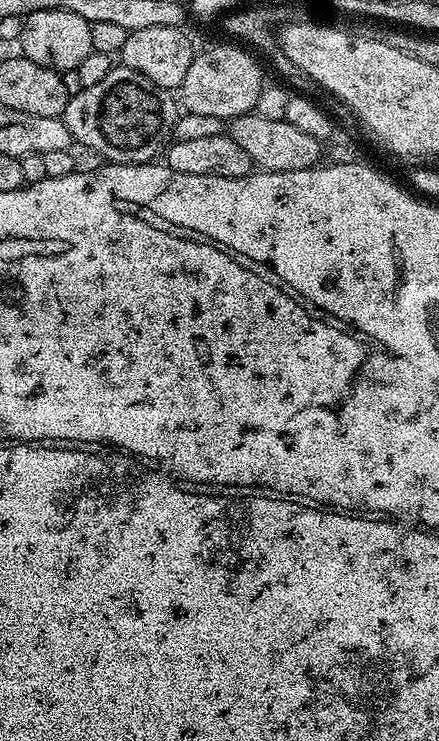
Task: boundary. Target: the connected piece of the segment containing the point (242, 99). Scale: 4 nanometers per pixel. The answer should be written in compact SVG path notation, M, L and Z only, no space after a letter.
M232 42L226 43L230 44L216 44L205 52L197 51L193 55L190 70L186 70L186 78L180 83L178 89L178 100L184 112L206 114L206 118L218 118L225 122L231 122L236 116L244 116L247 112L255 112L258 94L262 94L266 83L264 72L247 47L237 46Z

